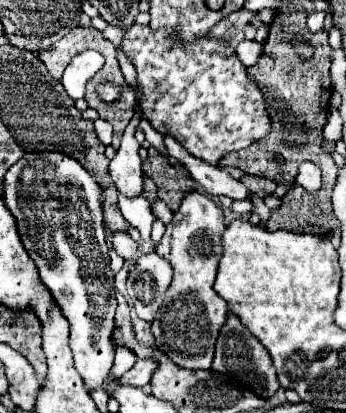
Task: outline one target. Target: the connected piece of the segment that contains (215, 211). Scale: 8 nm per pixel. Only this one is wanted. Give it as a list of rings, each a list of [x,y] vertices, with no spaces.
[[[195,191],[195,193],[187,193],[187,197],[183,199],[183,205],[175,213],[173,221],[167,225],[165,235],[163,235],[161,243],[157,245],[157,255],[167,259],[173,267],[173,279],[165,293],[165,299],[163,299],[163,305],[159,311],[159,321],[157,321],[157,315],[151,321],[151,333],[153,333],[157,349],[161,349],[173,363],[177,363],[179,367],[185,367],[185,369],[209,369],[211,367],[215,341],[217,341],[219,331],[227,317],[227,305],[223,305],[223,301],[219,301],[219,295],[213,289],[213,281],[215,281],[215,273],[217,273],[217,265],[219,265],[219,257],[221,257],[223,229],[225,229],[225,221],[223,221],[221,207],[217,203],[213,203],[207,195]]]

